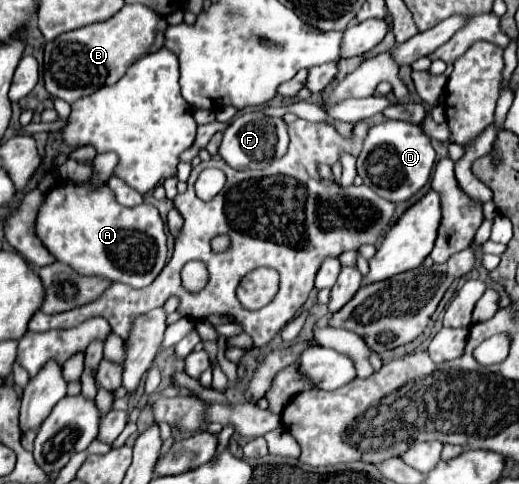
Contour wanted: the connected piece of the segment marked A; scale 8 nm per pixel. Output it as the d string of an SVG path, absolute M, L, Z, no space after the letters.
M61 181L57 187L51 189L45 203L41 205L35 231L43 245L57 257L57 261L69 265L77 273L119 281L135 289L151 285L165 267L167 259L167 237L157 207L147 203L141 203L137 207L123 207L115 201L115 195L109 187L91 187L89 183Z

